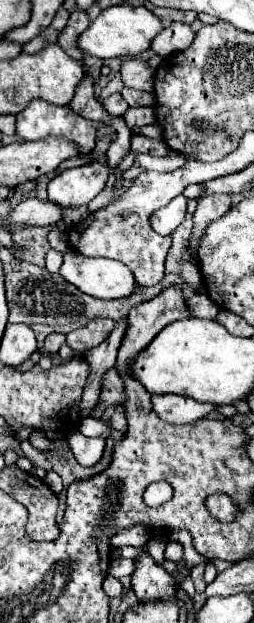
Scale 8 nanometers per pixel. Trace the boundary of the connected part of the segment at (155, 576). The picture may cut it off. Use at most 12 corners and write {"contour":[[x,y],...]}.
{"contour":[[143,547],[131,585],[139,601],[167,599],[171,575]]}

